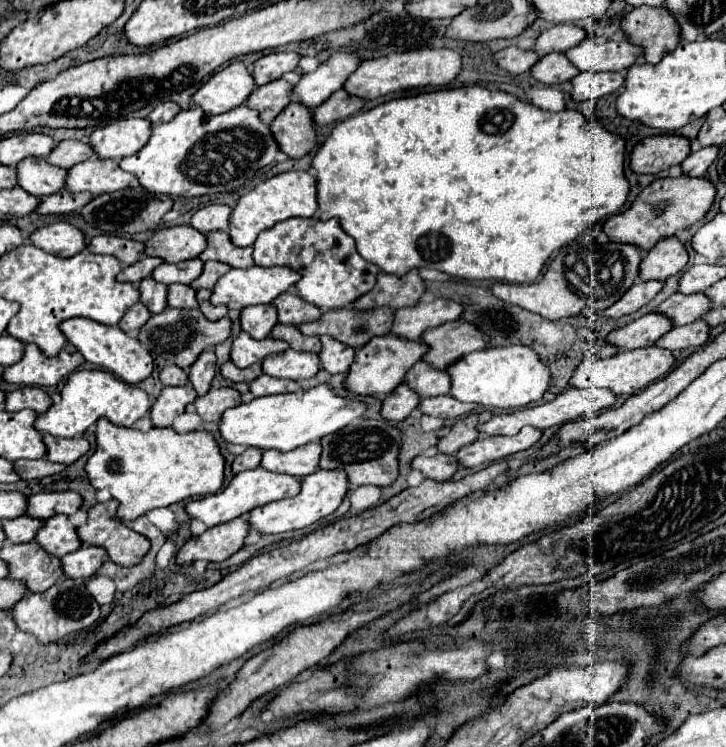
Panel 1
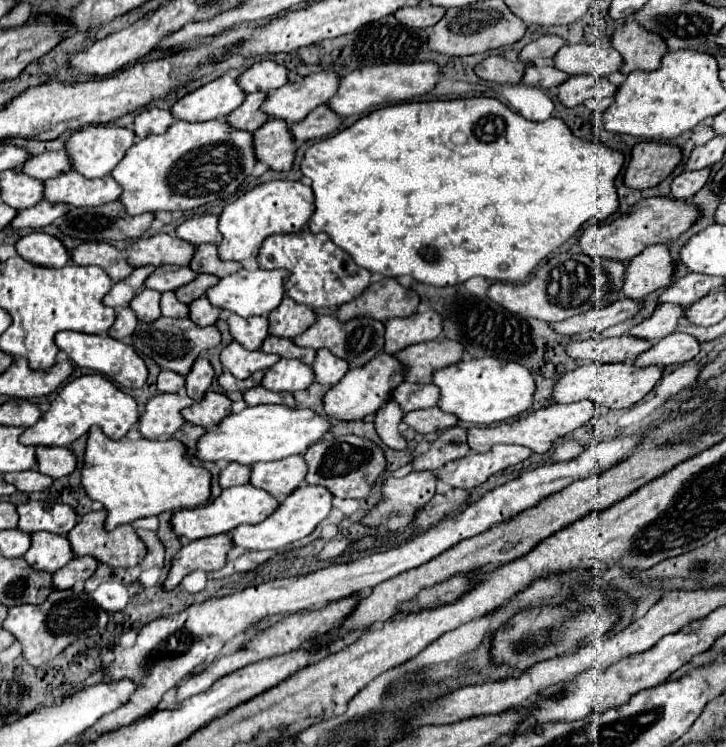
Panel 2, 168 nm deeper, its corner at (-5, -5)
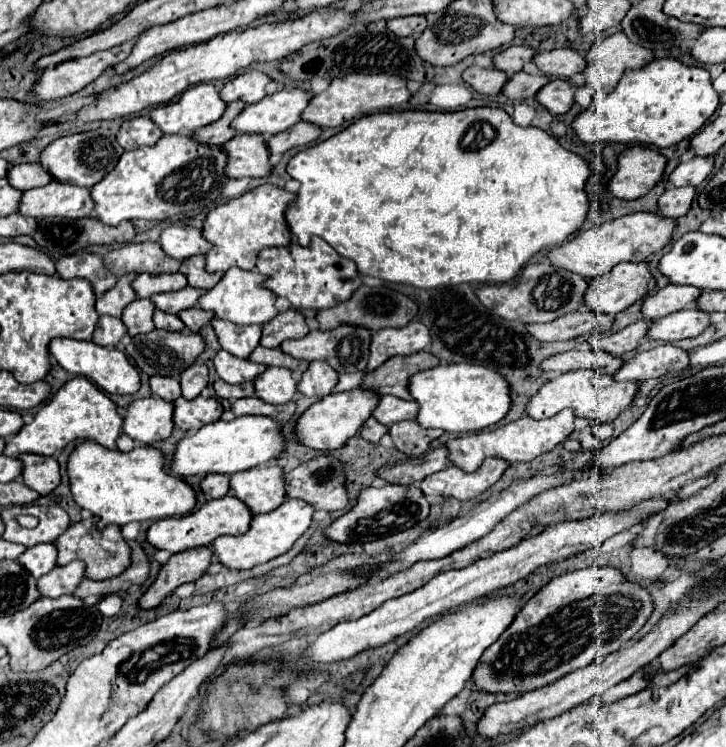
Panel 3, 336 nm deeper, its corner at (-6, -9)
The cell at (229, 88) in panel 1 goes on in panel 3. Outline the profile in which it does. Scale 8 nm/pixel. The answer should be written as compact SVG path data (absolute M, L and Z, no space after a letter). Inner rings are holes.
M199 83L189 87L177 103L173 101L151 109L149 117L167 135L189 135L191 131L217 121L225 107L227 105L219 99L217 89L211 83Z

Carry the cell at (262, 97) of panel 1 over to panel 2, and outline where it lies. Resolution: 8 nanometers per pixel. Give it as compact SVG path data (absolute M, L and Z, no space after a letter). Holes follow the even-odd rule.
M258 91L258 93L250 93L246 97L246 101L234 109L234 113L230 113L230 117L226 117L236 129L246 129L250 133L254 133L256 129L260 129L266 119L270 119L264 111L262 111L262 105L266 101L266 93Z

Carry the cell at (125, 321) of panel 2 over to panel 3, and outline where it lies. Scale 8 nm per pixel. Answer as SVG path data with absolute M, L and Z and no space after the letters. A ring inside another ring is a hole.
M101 315L99 323L97 323L97 331L93 333L91 341L103 347L115 347L117 341L127 333L127 329L123 327L123 323L117 317L111 315Z

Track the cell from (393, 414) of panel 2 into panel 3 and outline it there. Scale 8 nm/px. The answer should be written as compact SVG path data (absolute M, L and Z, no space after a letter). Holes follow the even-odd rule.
M367 419L367 421L363 423L363 427L361 427L359 433L361 433L361 437L363 437L365 441L369 441L369 443L379 443L379 439L387 433L387 427L379 425L377 421Z

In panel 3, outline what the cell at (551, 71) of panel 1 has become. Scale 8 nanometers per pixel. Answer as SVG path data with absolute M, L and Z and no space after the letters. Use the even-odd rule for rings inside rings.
M515 73L507 79L507 83L503 85L501 93L511 99L511 101L517 101L517 99L529 99L529 97L535 97L537 89L543 87L543 83L547 83L549 79L541 77L541 75L529 75L529 73Z

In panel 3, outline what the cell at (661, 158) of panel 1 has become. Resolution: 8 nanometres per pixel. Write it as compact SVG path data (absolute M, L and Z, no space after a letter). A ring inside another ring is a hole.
M627 147L617 157L617 171L607 183L607 191L619 199L639 199L649 193L665 171L665 157L645 147Z

